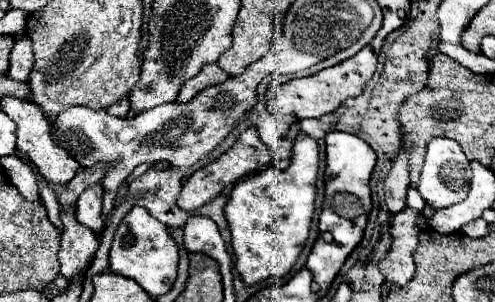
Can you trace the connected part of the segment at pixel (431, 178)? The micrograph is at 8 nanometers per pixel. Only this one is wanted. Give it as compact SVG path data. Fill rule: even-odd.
M434 138L428 144L426 160L424 160L420 182L418 182L418 192L422 194L426 204L430 204L432 208L440 210L440 208L448 208L452 204L458 204L458 202L466 200L468 190L470 190L468 188L470 180L472 180L470 160L462 152L460 144L456 140L450 140L450 138Z

